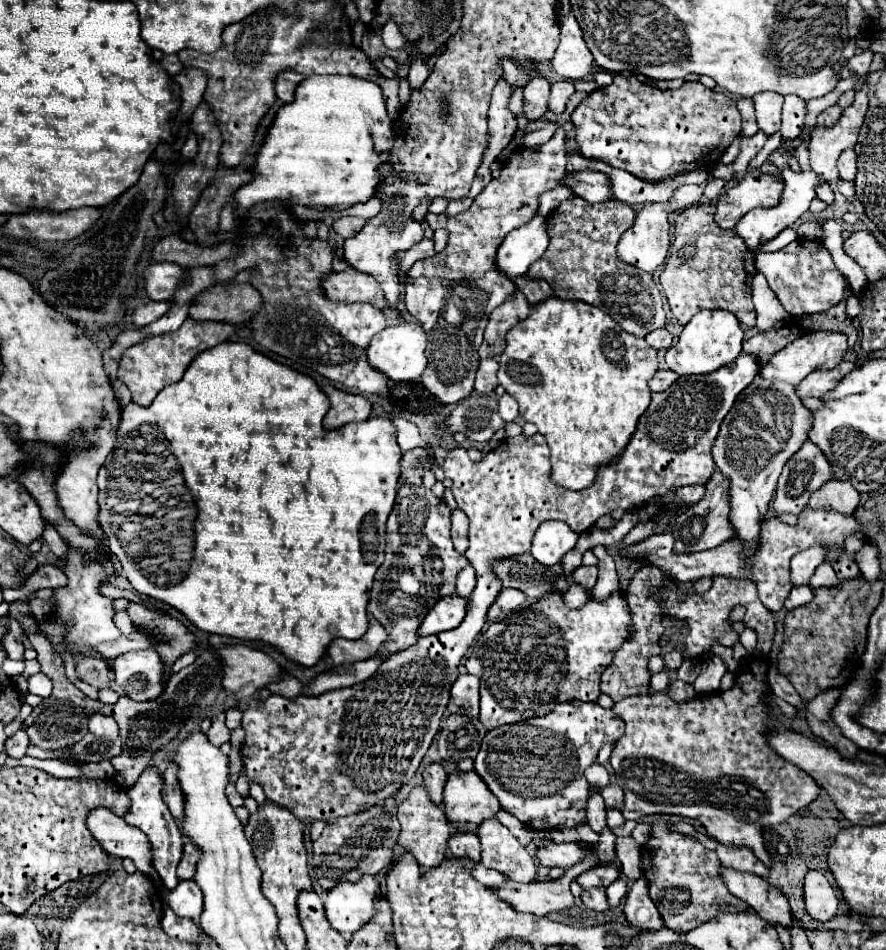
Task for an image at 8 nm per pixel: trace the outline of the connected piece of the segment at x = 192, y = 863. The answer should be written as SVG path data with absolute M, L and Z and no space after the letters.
M185 842L183 846L183 858L177 866L177 878L179 880L191 880L193 874L195 874L195 866L197 866L197 858L199 858L199 852L195 850L195 846L191 842Z

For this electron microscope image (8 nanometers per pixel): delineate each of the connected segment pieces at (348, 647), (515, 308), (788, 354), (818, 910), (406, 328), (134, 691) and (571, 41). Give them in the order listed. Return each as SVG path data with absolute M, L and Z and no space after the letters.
M371 618L369 630L363 638L359 638L359 640L339 638L339 640L331 642L331 646L327 650L327 656L333 664L349 664L349 662L369 660L379 652L379 648L383 646L383 642L387 638L389 636L385 632L385 628L379 622L375 622L375 618Z
M521 294L505 300L501 306L497 306L489 314L483 344L477 350L479 358L495 358L495 356L499 356L505 350L507 332L513 326L517 326L521 320L525 320L529 316L529 312L531 312L531 306L525 300L525 296L521 296Z
M809 332L791 344L787 344L775 358L771 358L763 368L761 376L765 380L779 380L779 382L789 382L797 386L807 374L813 370L831 370L835 368L847 354L847 336L841 332Z
M809 870L803 884L803 900L807 914L817 922L827 922L837 912L837 892L825 878L825 874L817 870Z
M401 322L395 326L383 328L379 334L375 334L371 338L371 342L367 346L367 362L373 370L385 374L389 380L397 380L397 382L417 380L423 374L423 370L427 368L425 348L427 348L425 330L415 322Z
M153 648L117 656L111 662L111 670L115 674L115 690L119 690L119 694L129 696L135 702L155 700L163 690L163 662Z
M569 12L561 18L561 42L551 60L555 72L569 80L581 80L591 74L593 58L589 48L585 46L583 34L575 16Z

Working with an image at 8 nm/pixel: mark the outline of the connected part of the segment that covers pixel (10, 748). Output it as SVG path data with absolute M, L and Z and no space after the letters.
M17 730L13 736L7 738L5 742L5 752L13 758L23 758L25 752L27 752L27 746L29 746L29 738L27 738L27 732L25 730Z

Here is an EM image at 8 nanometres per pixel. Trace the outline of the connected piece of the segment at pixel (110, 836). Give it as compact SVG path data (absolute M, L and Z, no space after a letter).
M107 808L91 810L87 828L103 850L119 858L131 858L141 874L157 880L157 872L151 864L151 842L139 828L129 826L123 818L111 814Z

